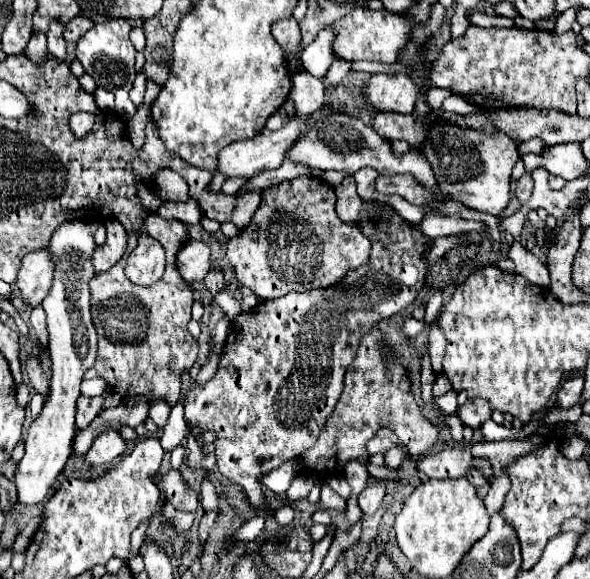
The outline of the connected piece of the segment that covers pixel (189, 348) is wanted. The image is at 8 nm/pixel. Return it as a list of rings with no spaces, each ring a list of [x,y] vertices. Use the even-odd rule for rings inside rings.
[[[149,215],[137,229],[129,231],[127,255],[123,255],[123,259],[107,273],[97,273],[93,275],[93,281],[89,281],[91,315],[99,335],[97,365],[91,375],[103,377],[121,397],[145,395],[149,401],[165,399],[169,405],[175,405],[181,391],[179,375],[185,369],[191,369],[197,359],[197,341],[187,331],[193,295],[175,269],[175,255],[185,239],[187,231],[181,221]],[[141,233],[149,233],[167,251],[165,275],[151,287],[137,287],[123,273],[127,255],[137,247]]]

